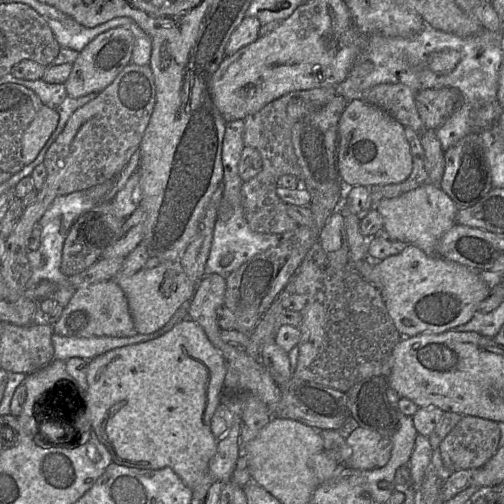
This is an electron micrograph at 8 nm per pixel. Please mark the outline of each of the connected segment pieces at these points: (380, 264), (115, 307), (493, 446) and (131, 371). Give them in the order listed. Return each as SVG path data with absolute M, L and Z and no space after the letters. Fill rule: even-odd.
M413 244L383 260L373 260L382 280L380 293L401 335L438 334L465 324L491 293L479 271L445 257L431 256Z
M114 279L75 289L52 328L54 334L67 337L128 337L137 334L127 297Z
M462 416L439 446L444 468L448 471L479 469L499 448L498 423L476 416Z
M186 318L163 335L146 342L126 345L109 350L89 361L87 367L87 389L82 397L83 403L79 415L87 414L87 418L99 439L111 454L112 462L139 469L158 470L171 468L181 480L193 490L198 486L208 471L209 460L215 455L217 438L211 432L211 419L219 406L219 394L227 372L227 362L220 351L210 342L204 329L190 318Z

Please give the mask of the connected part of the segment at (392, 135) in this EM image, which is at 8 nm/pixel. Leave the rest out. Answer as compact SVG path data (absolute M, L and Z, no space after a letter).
M366 100L349 101L338 123L336 165L347 186L396 184L412 172L413 160L404 126L380 107Z

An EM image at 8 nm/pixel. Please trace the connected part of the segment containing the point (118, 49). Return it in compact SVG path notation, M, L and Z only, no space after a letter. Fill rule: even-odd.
M124 27L110 29L96 36L79 52L79 56L73 64L72 72L64 83L67 95L72 98L80 98L104 90L123 68L131 63L134 43L133 33Z

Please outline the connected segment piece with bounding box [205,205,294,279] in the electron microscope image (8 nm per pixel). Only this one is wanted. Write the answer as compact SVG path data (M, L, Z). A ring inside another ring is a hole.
M240 205L234 209L232 216L227 220L217 217L209 257L205 265L205 275L216 273L226 279L227 276L235 272L255 255L290 239L293 234L294 230L287 231L283 234L267 234L252 231L245 219L243 208Z

